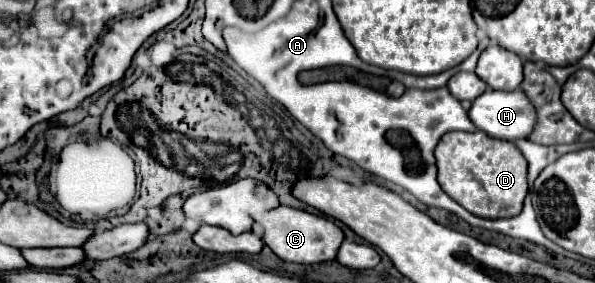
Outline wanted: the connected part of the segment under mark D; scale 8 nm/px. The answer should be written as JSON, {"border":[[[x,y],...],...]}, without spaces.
{"border":[[[451,131],[441,137],[435,147],[435,159],[439,169],[439,185],[459,205],[477,217],[503,219],[519,215],[523,199],[529,193],[527,185],[527,161],[511,141],[489,137],[483,131],[465,133]]]}

